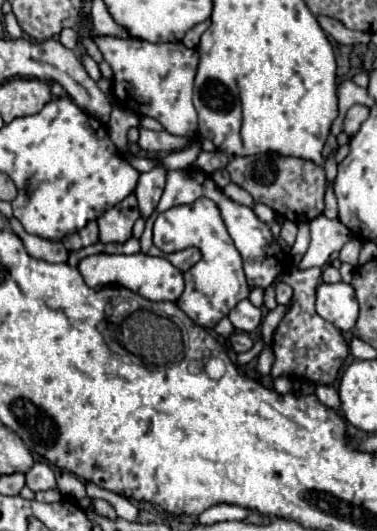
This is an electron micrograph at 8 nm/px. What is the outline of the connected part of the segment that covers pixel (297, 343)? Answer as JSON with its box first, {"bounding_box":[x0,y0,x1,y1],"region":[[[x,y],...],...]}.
{"bounding_box":[271,268,349,386],"region":[[[293,268],[283,274],[283,282],[287,282],[293,288],[293,304],[273,334],[275,362],[271,368],[271,378],[275,380],[279,376],[287,378],[297,376],[313,382],[315,386],[319,384],[333,386],[341,366],[349,356],[349,344],[331,322],[323,320],[315,312],[315,292],[321,282],[321,268],[309,268],[309,270]]]}

